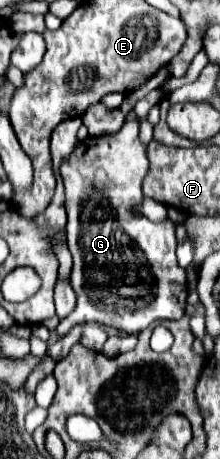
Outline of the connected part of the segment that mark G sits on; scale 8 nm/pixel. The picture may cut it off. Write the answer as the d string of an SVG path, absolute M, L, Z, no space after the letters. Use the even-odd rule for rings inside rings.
M125 121L121 131L103 137L89 137L79 141L73 153L61 161L61 177L65 185L65 209L67 209L67 245L73 255L71 287L77 295L77 305L69 317L65 317L55 335L65 335L73 325L79 323L103 323L117 327L127 333L137 333L149 327L153 321L169 319L177 321L185 315L187 299L187 271L179 267L175 257L177 237L173 223L151 223L145 215L137 213L143 201L143 179L149 171L149 159L145 145L139 139L139 123ZM125 277L135 277L135 287L117 285ZM111 287L113 295L103 295L103 289Z

